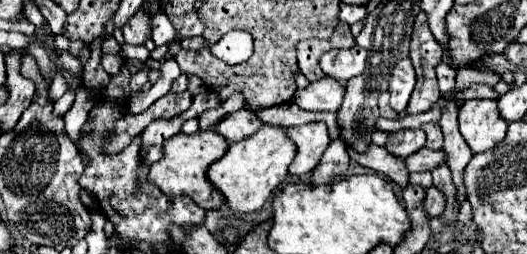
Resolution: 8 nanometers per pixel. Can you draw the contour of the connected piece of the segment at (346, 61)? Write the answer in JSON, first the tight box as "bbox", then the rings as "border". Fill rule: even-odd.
{"bbox":[320,45,368,83],"border":[[[354,45],[350,49],[328,51],[320,59],[320,67],[328,77],[340,79],[340,83],[344,83],[356,75],[362,75],[366,67],[366,59],[368,59],[368,53],[362,47]]]}

